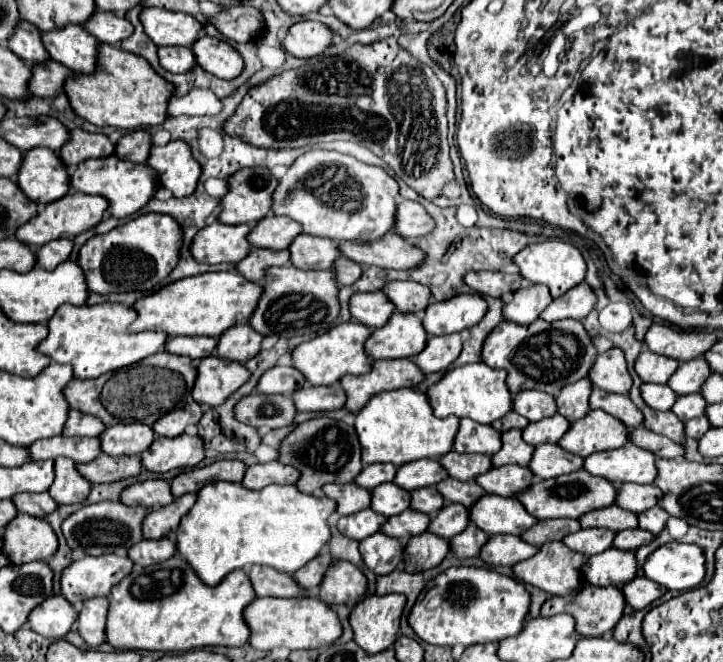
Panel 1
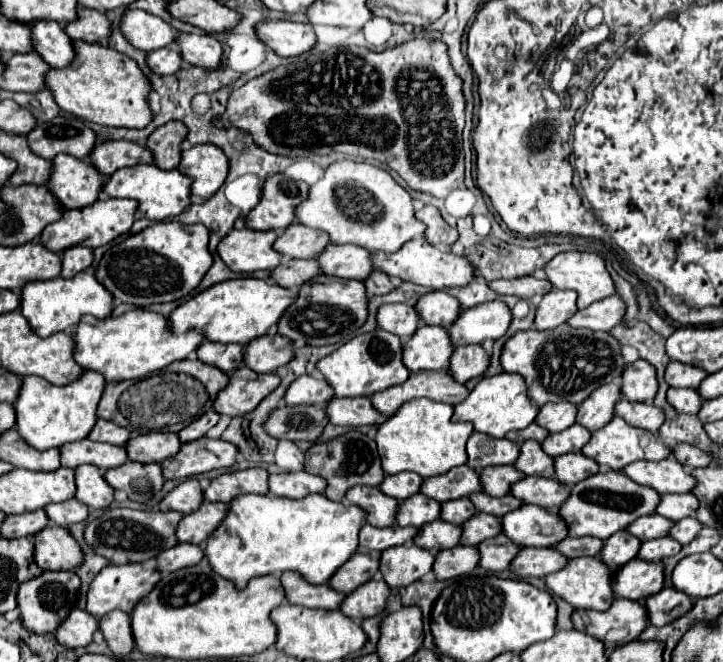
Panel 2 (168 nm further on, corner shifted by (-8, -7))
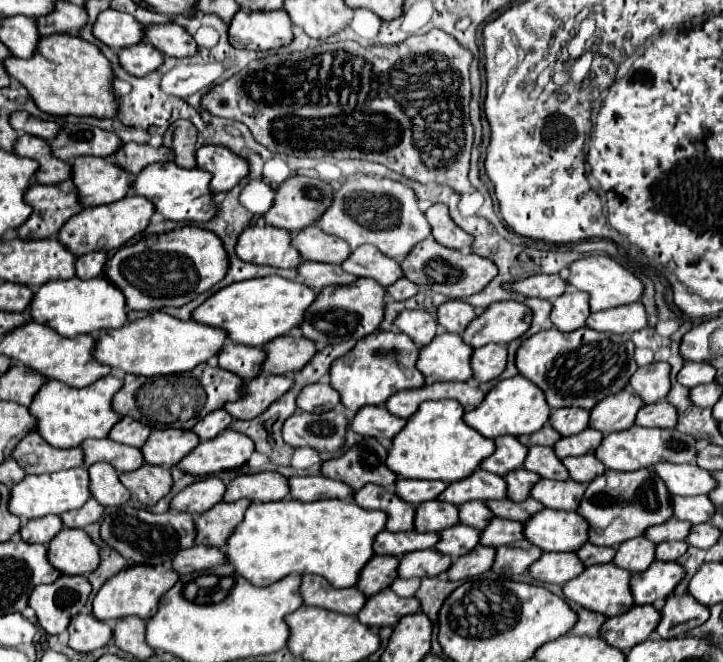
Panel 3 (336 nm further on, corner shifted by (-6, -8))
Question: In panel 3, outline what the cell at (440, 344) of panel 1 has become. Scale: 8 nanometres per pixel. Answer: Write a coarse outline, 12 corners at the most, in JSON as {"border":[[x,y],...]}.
{"border":[[507,345],[473,351],[471,367],[479,383],[497,379],[507,365]]}

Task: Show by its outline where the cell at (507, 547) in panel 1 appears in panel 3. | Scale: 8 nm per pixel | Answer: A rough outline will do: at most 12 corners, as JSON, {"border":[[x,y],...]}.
{"border":[[543,553],[533,579],[567,583],[585,569],[575,553]]}

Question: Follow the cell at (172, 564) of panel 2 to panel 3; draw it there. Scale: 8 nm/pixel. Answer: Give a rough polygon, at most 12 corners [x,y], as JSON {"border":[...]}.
{"border":[[193,545],[173,557],[179,575],[227,563],[225,551]]}

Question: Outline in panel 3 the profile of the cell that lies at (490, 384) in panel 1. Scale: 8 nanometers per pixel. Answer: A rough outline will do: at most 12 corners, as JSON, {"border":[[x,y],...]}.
{"border":[[523,375],[499,381],[465,423],[483,437],[531,435],[549,421]]}

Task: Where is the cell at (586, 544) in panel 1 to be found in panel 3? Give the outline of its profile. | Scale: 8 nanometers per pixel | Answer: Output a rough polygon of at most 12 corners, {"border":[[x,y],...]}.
{"border":[[645,537],[617,547],[613,563],[631,573],[647,571],[657,545]]}

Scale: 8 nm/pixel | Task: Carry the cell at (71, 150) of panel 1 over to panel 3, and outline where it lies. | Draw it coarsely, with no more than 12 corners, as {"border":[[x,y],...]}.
{"border":[[123,143],[117,165],[131,175],[143,167],[173,161],[169,147]]}

